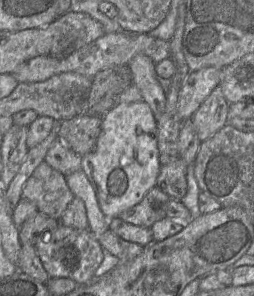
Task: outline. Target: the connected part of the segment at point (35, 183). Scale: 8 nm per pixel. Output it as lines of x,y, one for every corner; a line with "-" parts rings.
44,161
22,189
22,199
34,203
38,212
58,220
74,197
66,176

